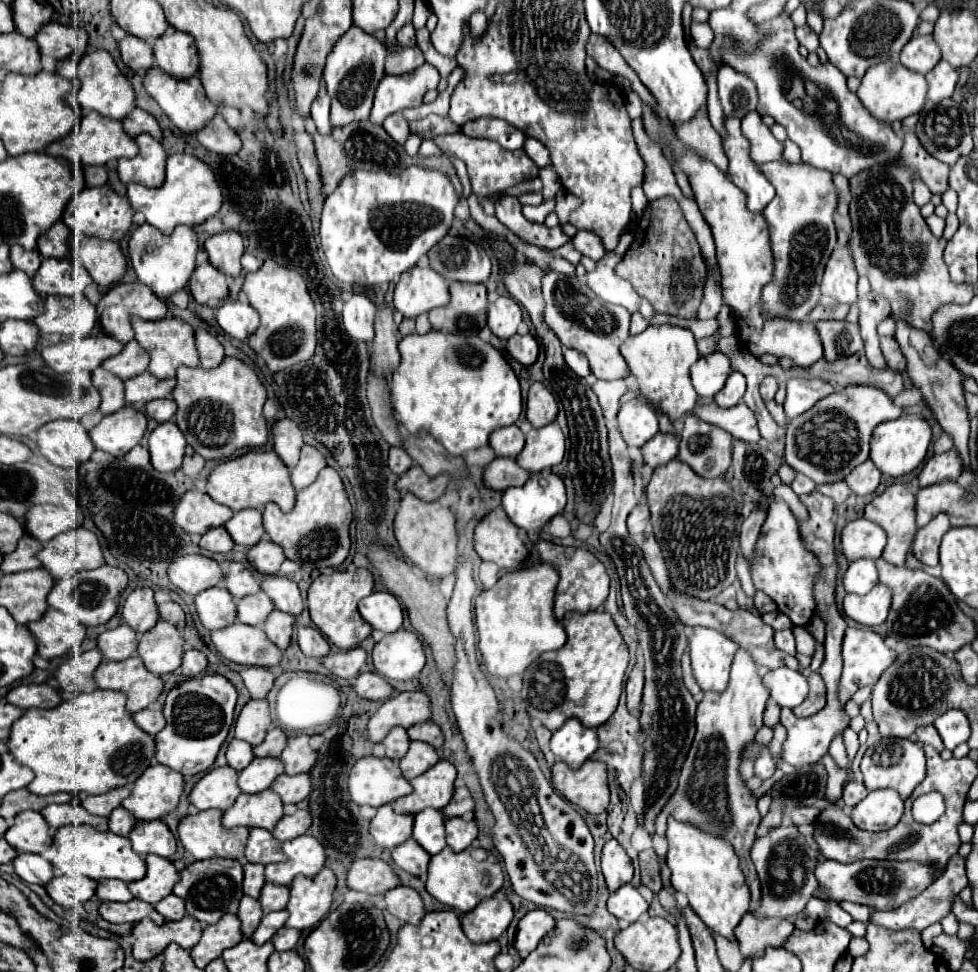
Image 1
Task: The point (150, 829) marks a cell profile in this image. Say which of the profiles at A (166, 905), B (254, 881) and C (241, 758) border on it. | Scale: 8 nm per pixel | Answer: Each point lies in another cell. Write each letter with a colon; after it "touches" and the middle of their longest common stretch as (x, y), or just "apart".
A: apart
B: apart
C: apart

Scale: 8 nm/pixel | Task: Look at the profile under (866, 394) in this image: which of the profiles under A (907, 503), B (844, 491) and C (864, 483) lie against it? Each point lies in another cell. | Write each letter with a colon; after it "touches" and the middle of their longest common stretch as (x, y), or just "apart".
A: apart
B: touches (831, 483)
C: touches (855, 467)

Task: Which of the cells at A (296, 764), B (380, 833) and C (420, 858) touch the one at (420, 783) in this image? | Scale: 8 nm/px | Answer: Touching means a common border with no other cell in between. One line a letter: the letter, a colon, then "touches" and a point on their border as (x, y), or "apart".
A: apart
B: touches (400, 813)
C: apart

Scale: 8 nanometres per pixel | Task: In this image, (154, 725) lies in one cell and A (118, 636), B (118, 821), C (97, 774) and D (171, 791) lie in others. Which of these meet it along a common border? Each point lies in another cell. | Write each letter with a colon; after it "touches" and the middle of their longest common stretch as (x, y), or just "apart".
A: apart
B: apart
C: touches (140, 728)
D: apart

